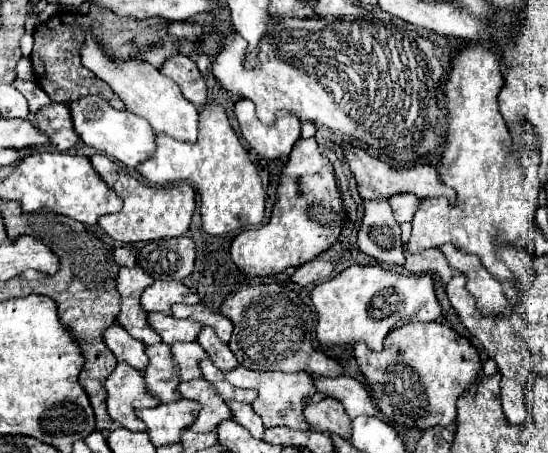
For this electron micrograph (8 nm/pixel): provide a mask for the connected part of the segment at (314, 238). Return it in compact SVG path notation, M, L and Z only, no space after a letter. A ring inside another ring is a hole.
M300 137L280 175L270 221L264 227L238 233L232 239L230 257L248 277L282 273L284 269L300 267L326 251L338 239L344 221L346 213L342 207L342 195L330 161L318 153L318 145L312 137Z

